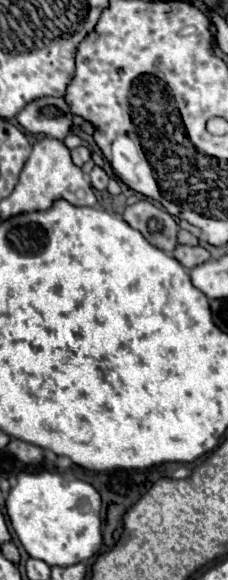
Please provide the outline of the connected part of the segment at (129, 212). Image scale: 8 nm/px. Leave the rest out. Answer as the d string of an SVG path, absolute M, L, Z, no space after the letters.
M140 200L132 206L126 206L124 220L164 252L172 252L172 248L178 242L176 240L178 226L174 218L164 208L150 200Z

